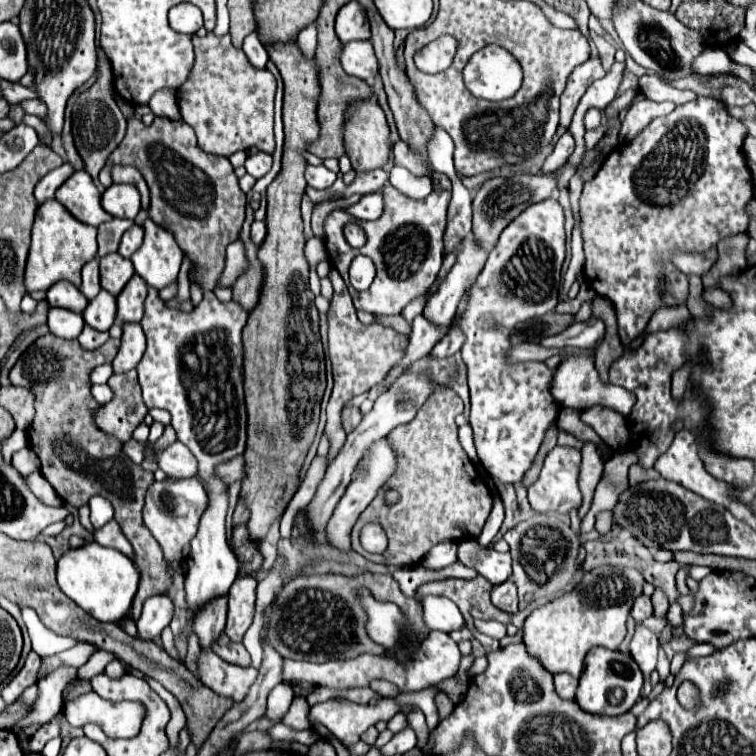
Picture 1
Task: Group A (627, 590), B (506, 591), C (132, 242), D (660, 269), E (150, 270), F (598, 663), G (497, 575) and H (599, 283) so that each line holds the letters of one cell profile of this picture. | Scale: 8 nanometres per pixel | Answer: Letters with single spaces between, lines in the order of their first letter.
A
B
C
D H
E
F
G

